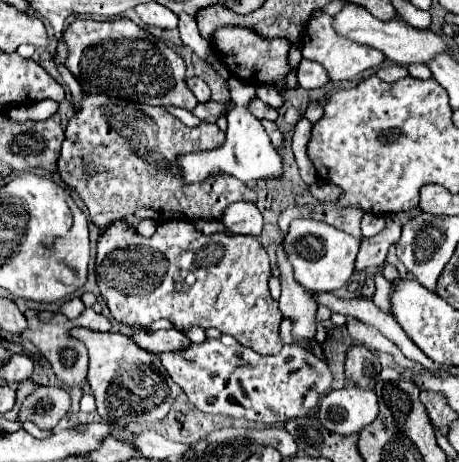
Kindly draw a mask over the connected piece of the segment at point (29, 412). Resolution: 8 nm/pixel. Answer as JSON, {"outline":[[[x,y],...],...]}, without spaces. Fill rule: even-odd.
{"outline":[[[39,387],[31,395],[25,397],[19,409],[19,423],[33,421],[39,429],[49,431],[53,429],[63,415],[69,411],[71,399],[69,393],[61,387]]]}

